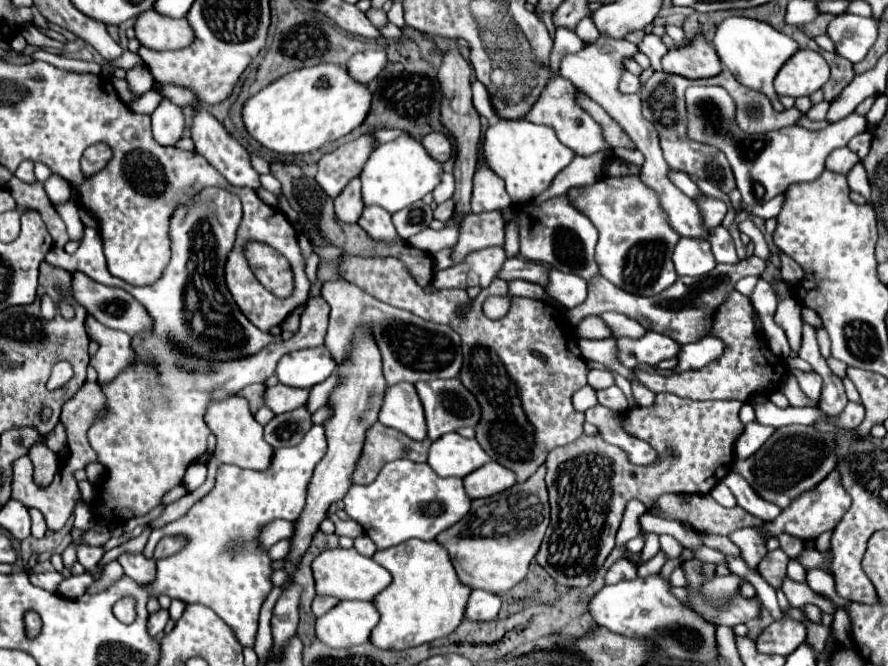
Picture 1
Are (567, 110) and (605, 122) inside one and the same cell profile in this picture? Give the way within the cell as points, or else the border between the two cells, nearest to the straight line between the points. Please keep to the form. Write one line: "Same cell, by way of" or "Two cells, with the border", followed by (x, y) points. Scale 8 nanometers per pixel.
Two cells, with the border (579, 89), (576, 96), (576, 104), (589, 113), (599, 124), (609, 151)

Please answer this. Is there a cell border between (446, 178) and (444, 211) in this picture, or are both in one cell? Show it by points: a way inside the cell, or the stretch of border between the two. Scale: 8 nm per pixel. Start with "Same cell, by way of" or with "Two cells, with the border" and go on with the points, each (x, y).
Two cells, with the border (438, 204), (444, 203), (445, 201), (448, 201), (450, 198), (452, 198)

